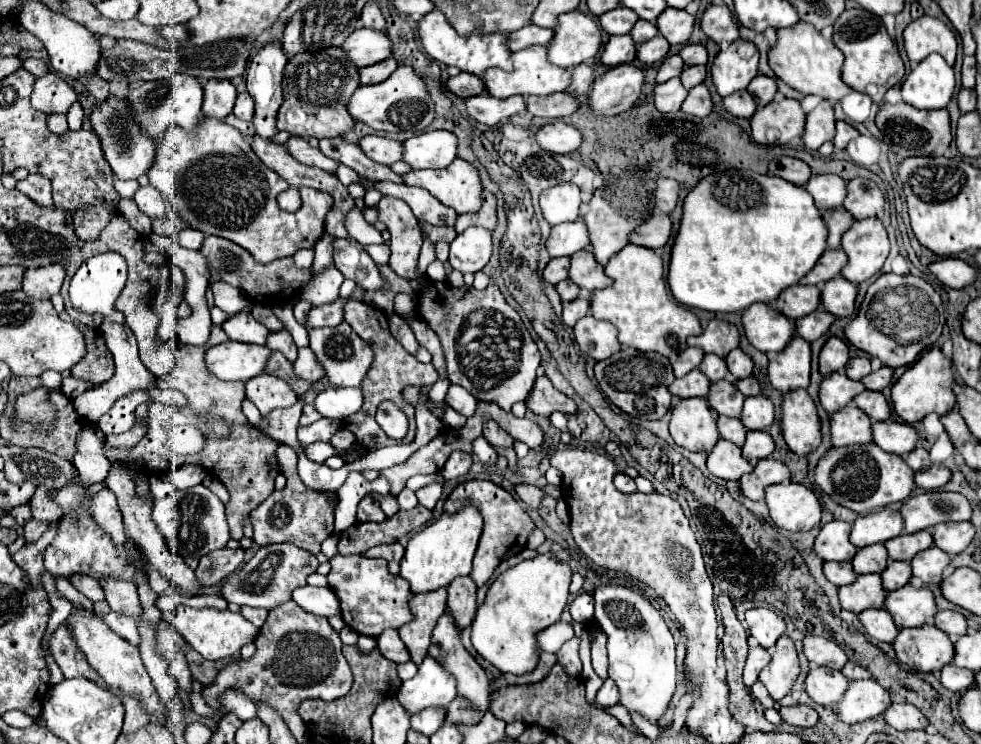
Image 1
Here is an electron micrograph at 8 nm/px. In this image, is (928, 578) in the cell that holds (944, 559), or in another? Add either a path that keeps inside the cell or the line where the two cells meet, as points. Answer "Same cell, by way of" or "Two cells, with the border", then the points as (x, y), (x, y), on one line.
Same cell, by way of (936, 569)

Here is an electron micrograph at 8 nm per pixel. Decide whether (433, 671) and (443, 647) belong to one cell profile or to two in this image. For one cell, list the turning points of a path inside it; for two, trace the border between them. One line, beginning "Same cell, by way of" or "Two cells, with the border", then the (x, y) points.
Two cells, with the border (428, 655), (436, 658), (453, 674), (457, 681), (458, 695)

